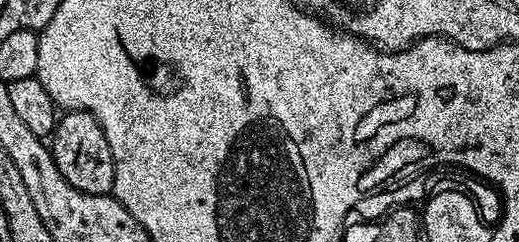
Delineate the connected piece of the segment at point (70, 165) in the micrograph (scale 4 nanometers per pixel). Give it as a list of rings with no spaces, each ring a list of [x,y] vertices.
[[[70,110],[59,117],[58,127],[52,135],[52,153],[56,168],[60,168],[60,176],[64,176],[64,180],[68,180],[72,188],[80,188],[80,192],[89,194],[110,194],[113,191],[112,148],[108,148],[104,128],[98,123],[96,116],[92,116],[87,110]]]

